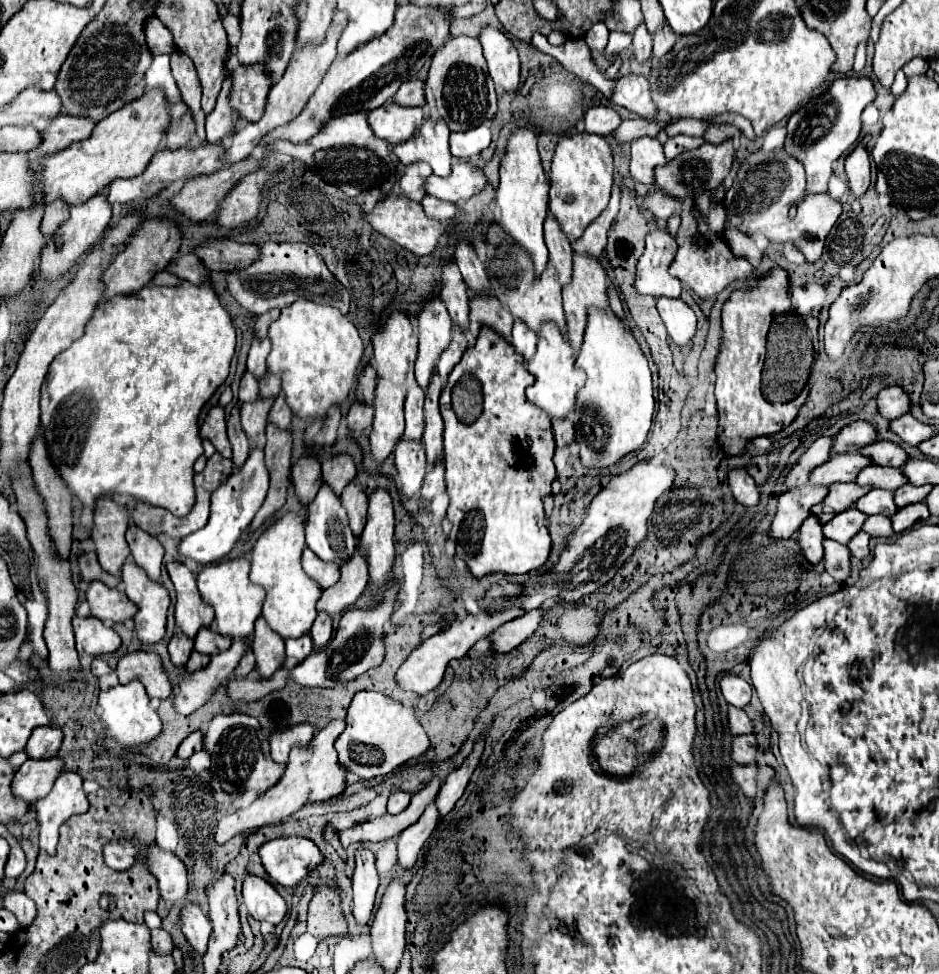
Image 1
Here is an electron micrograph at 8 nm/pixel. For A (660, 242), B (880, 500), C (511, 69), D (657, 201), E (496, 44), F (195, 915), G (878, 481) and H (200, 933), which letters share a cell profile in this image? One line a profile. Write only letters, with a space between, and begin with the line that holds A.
A
B
C E
D
F H
G

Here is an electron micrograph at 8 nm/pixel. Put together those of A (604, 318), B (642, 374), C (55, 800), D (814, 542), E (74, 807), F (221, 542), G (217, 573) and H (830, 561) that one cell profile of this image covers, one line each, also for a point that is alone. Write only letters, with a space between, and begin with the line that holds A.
A B
C E
D
F
G
H

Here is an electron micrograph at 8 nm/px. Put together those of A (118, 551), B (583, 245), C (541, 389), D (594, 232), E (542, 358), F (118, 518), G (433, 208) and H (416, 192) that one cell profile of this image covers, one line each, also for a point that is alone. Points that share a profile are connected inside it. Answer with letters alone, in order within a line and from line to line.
A F
B D
C E
G
H

